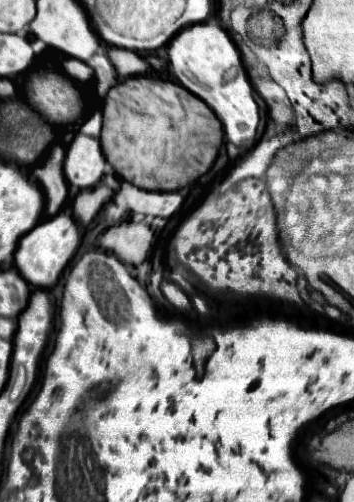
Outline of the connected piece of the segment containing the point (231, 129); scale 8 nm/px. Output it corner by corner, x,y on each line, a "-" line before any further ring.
195,23
179,31
167,45
167,59
179,83
203,99
219,117
229,143
243,147
247,141
255,141
259,107
253,99
253,87
247,79
237,45
219,23

